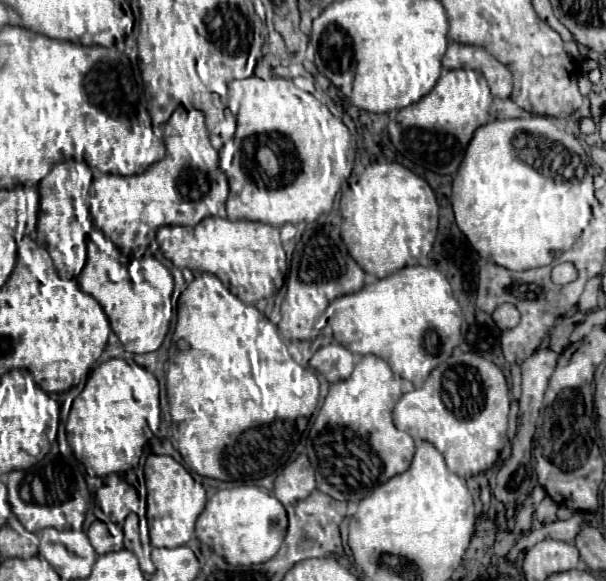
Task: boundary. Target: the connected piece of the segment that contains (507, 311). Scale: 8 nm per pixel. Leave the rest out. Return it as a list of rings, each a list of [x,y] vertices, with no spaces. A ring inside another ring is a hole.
[[[501,304],[493,312],[493,320],[501,330],[515,328],[519,324],[519,310],[513,304]]]

